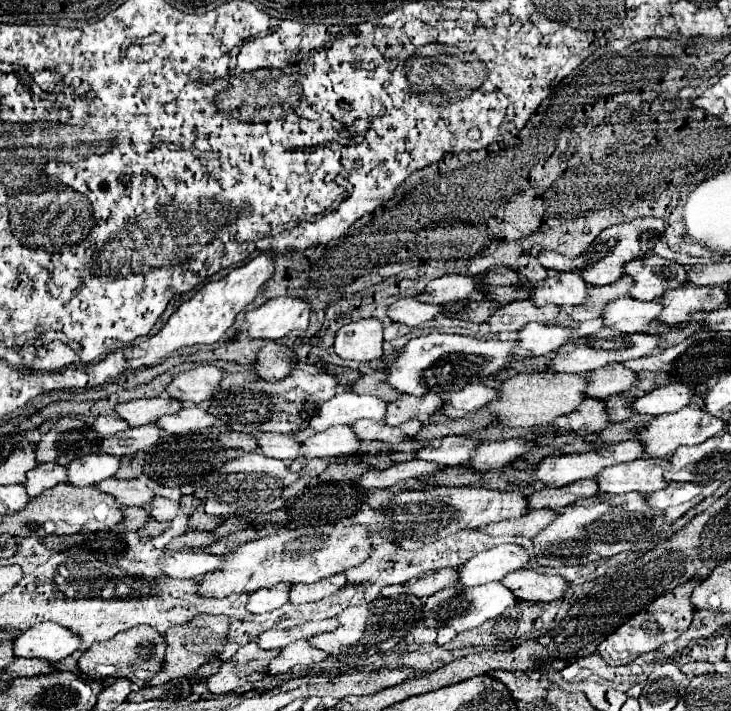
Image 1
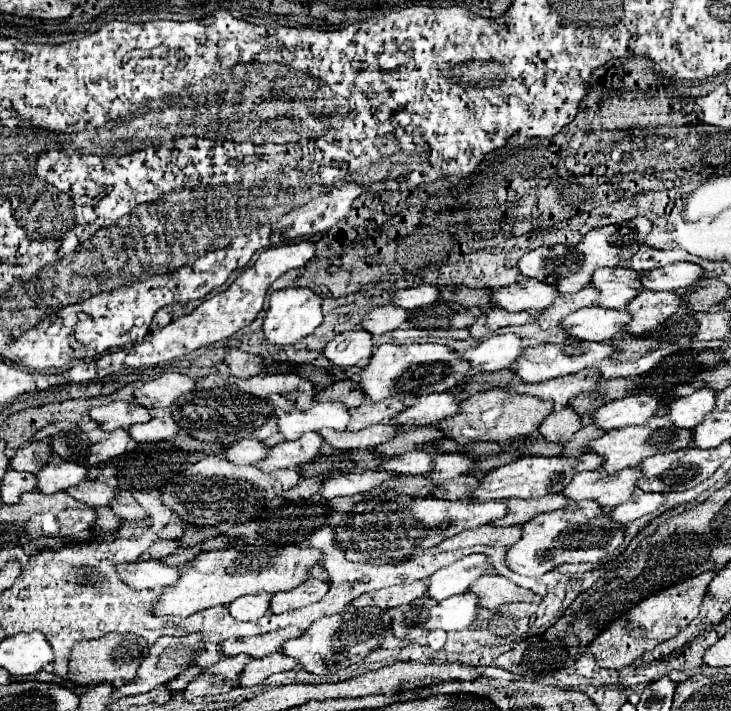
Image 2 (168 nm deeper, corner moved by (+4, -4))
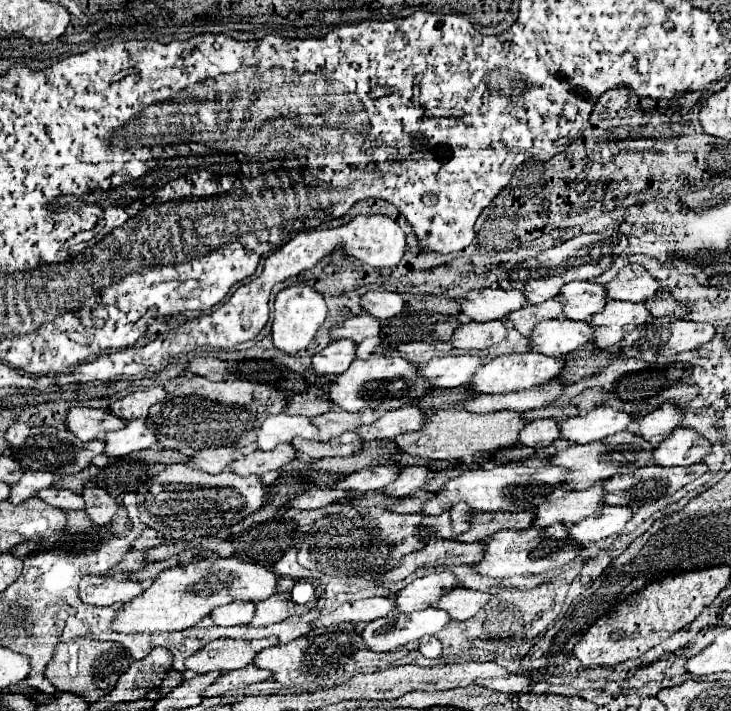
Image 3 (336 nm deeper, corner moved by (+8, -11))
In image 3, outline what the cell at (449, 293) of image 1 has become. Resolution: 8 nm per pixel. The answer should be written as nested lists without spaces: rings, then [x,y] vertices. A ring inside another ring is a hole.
[[[366,291],[360,297],[360,307],[364,313],[372,315],[374,319],[390,319],[406,309],[404,295],[388,293],[388,291]]]

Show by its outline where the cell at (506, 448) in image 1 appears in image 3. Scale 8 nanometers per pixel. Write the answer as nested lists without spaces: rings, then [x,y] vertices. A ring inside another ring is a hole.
[[[402,467],[396,481],[382,489],[382,495],[386,497],[406,497],[416,489],[422,489],[430,479],[434,477],[434,471],[426,467]]]

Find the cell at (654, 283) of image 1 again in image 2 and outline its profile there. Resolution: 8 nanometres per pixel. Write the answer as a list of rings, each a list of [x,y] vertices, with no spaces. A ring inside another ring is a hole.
[[[622,266],[598,268],[592,276],[592,284],[600,290],[598,304],[616,310],[624,310],[624,304],[628,306],[628,300],[644,290],[640,272]]]

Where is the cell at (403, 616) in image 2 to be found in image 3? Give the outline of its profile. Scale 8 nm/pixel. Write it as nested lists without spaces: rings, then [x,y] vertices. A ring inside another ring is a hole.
[[[428,607],[424,611],[396,615],[394,611],[388,617],[370,621],[362,627],[362,641],[370,651],[382,653],[392,651],[394,647],[418,641],[424,635],[436,635],[450,623],[446,611]]]

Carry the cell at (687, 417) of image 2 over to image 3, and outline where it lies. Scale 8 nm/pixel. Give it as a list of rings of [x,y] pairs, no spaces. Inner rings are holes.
[[[664,403],[656,411],[650,411],[648,415],[644,415],[632,433],[638,437],[644,437],[652,445],[658,445],[678,427],[680,419],[682,419],[682,413],[678,413],[672,403]]]

